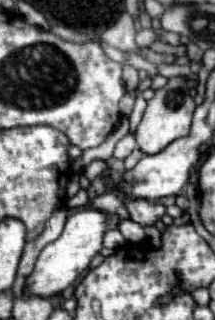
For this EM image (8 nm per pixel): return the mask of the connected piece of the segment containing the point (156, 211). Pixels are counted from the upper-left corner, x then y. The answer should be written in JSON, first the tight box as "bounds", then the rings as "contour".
{"bounds":[125,199,165,227],"contour":[[[137,199],[125,201],[125,207],[127,207],[131,219],[137,221],[137,223],[141,223],[143,227],[145,225],[153,225],[165,213],[165,207],[163,205],[149,203],[149,201],[137,201]]]}

